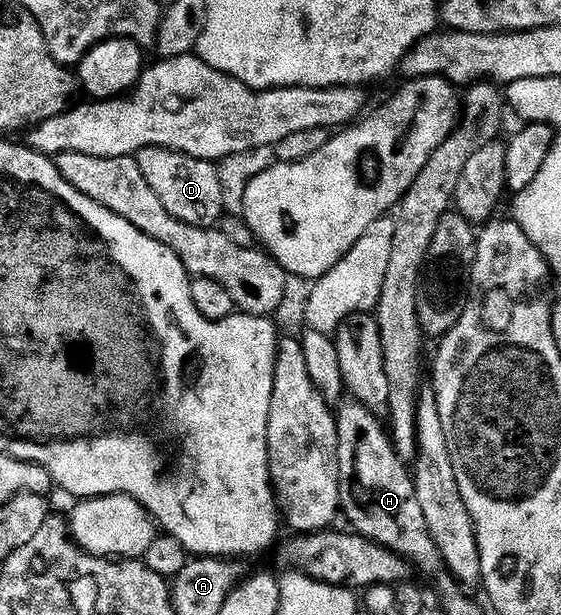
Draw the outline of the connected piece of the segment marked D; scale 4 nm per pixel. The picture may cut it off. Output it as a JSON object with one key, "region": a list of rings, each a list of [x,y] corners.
{"region":[[[158,146],[143,148],[135,157],[139,164],[139,172],[143,172],[143,180],[151,184],[151,192],[159,196],[163,208],[167,208],[171,216],[192,226],[206,228],[216,227],[221,222],[227,210],[225,190],[221,187],[221,174],[214,163]]]}

